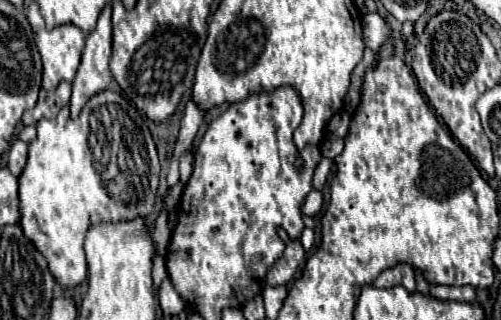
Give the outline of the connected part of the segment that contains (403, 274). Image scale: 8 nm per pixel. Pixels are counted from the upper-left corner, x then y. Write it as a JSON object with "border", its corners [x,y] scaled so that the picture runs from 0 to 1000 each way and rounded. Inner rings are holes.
{"border":[[[810,822],[786,828],[770,847],[758,853],[758,866],[747,878],[750,897],[786,897],[786,891],[806,891],[810,903],[826,909],[830,903],[830,878],[826,878],[826,841]]]}

